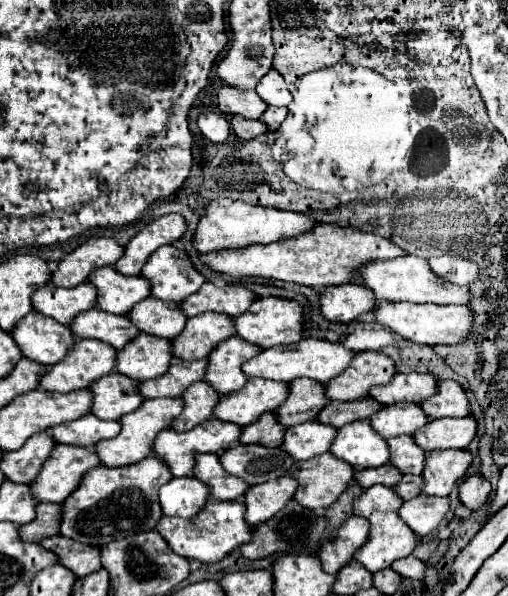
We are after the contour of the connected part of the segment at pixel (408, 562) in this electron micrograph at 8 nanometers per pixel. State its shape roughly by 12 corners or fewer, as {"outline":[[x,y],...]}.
{"outline":[[415,555],[391,565],[401,577],[421,579],[425,563]]}

